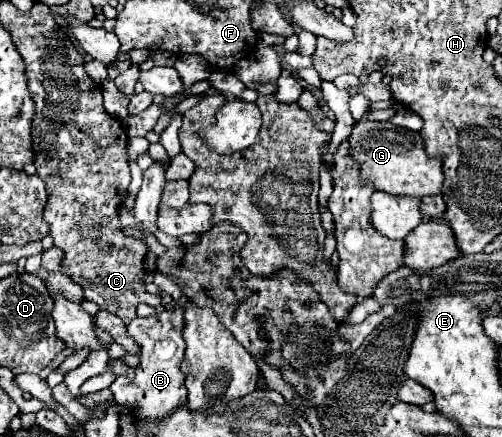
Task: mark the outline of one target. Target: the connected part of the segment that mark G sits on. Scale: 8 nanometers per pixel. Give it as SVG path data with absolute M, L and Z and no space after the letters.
M357 121L349 135L349 151L365 181L375 185L375 191L407 197L437 195L443 185L443 169L439 159L429 159L423 149L423 139L417 131L395 127L389 121Z

